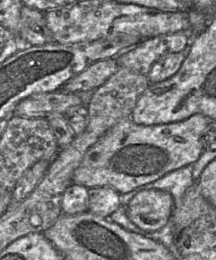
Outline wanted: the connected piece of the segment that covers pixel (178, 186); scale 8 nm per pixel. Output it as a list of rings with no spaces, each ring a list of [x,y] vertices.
[[[193,164],[171,171],[154,182],[141,185],[133,191],[121,194],[122,206],[127,206],[130,200],[140,191],[160,189],[169,192],[174,199],[174,206],[180,203],[186,190],[193,184]]]

